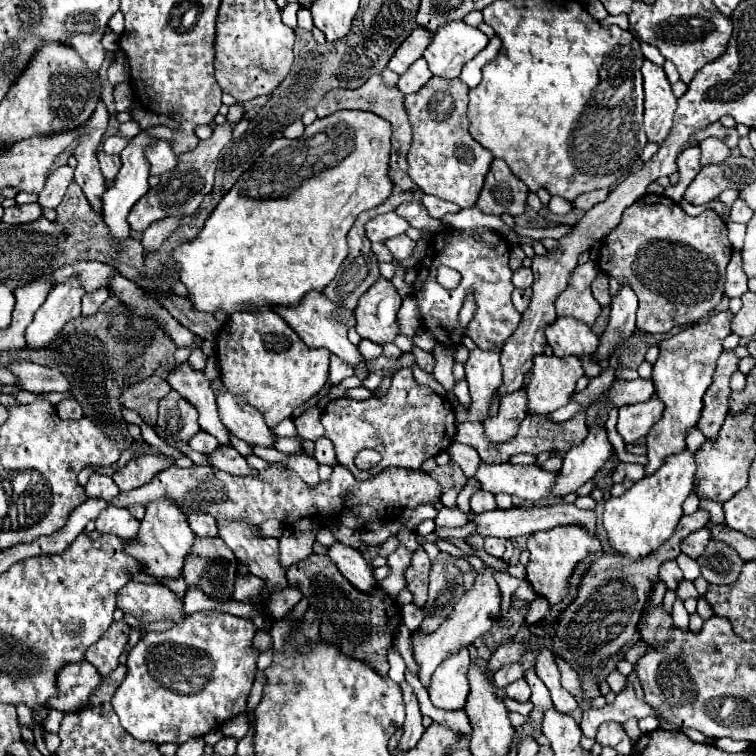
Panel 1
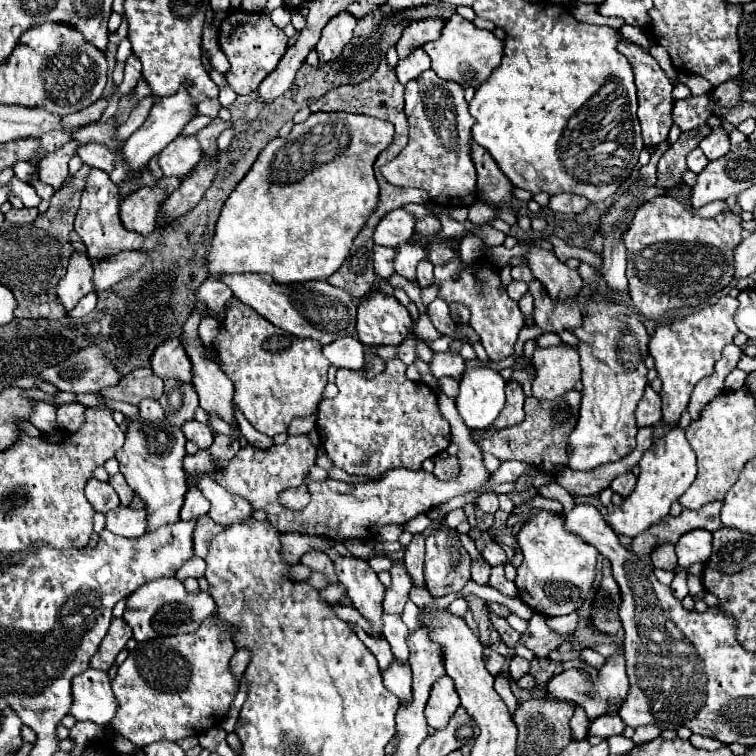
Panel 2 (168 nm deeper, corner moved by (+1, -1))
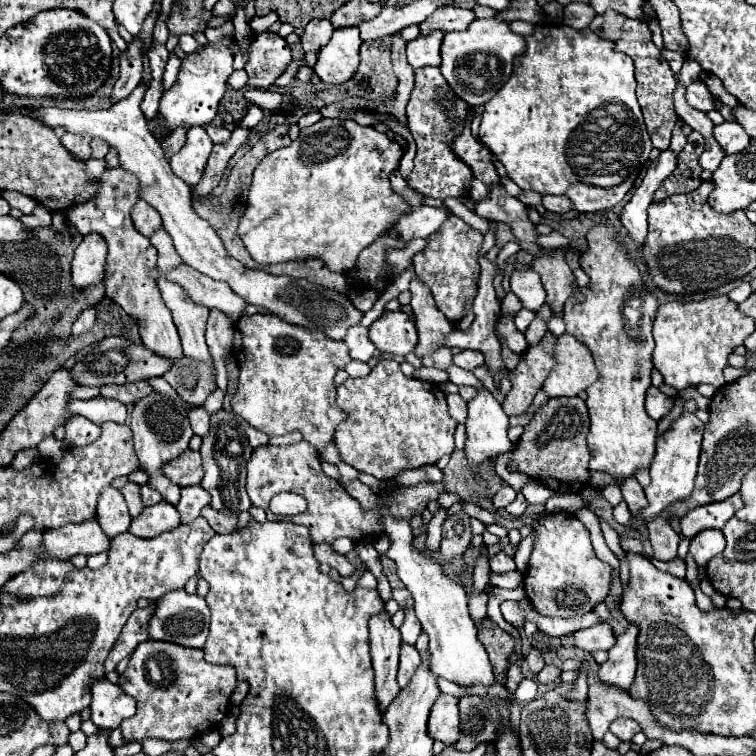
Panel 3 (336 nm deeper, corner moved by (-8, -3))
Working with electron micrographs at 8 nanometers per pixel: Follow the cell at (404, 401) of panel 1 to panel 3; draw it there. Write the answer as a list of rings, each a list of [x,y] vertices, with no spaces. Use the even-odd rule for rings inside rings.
[[[380,360],[364,378],[348,378],[342,386],[338,386],[336,400],[336,404],[346,412],[344,422],[334,432],[334,444],[340,452],[340,458],[358,472],[372,474],[378,480],[390,480],[400,470],[436,464],[444,454],[452,454],[456,420],[448,416],[446,394],[438,388],[440,386],[432,382],[406,378],[400,370],[400,364],[394,360]]]

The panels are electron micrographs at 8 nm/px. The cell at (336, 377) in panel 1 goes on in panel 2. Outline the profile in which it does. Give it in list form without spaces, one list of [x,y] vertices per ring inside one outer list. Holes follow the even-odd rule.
[[[355,336],[337,338],[335,342],[323,346],[323,354],[337,368],[357,370],[357,368],[363,368],[365,364],[363,344]]]

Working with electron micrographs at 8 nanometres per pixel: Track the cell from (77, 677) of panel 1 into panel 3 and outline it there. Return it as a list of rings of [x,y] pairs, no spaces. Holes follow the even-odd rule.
[[[108,678],[92,682],[92,704],[90,720],[104,730],[114,730],[122,720],[136,714],[136,700],[126,696],[118,684],[112,684]]]

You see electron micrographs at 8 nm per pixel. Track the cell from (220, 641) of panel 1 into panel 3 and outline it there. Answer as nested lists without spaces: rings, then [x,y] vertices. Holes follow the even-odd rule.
[[[146,640],[134,650],[128,668],[120,676],[120,688],[138,702],[138,712],[120,724],[126,742],[158,738],[166,742],[194,738],[220,726],[230,710],[230,696],[236,688],[232,666],[208,664],[204,652],[172,642]]]

